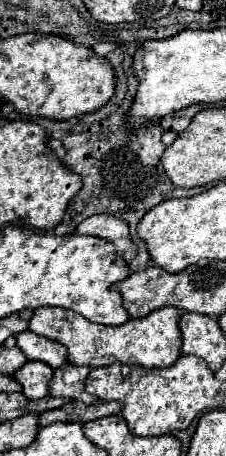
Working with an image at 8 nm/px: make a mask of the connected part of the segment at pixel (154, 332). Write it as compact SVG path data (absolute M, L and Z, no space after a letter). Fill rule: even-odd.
M174 306L160 308L144 318L132 318L122 326L102 326L84 320L84 316L66 308L36 308L30 320L30 330L34 334L56 340L68 348L68 362L86 366L110 366L112 362L122 364L144 364L146 368L172 366L180 358L180 310Z

